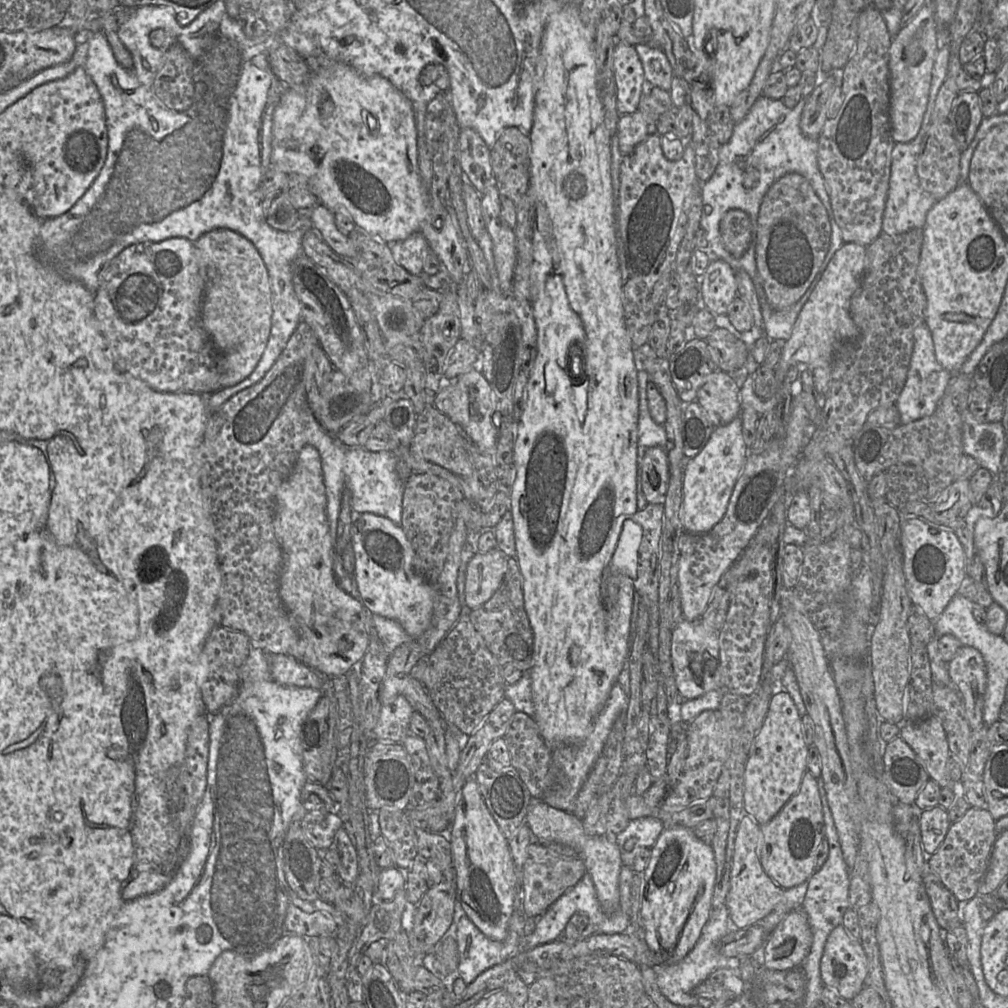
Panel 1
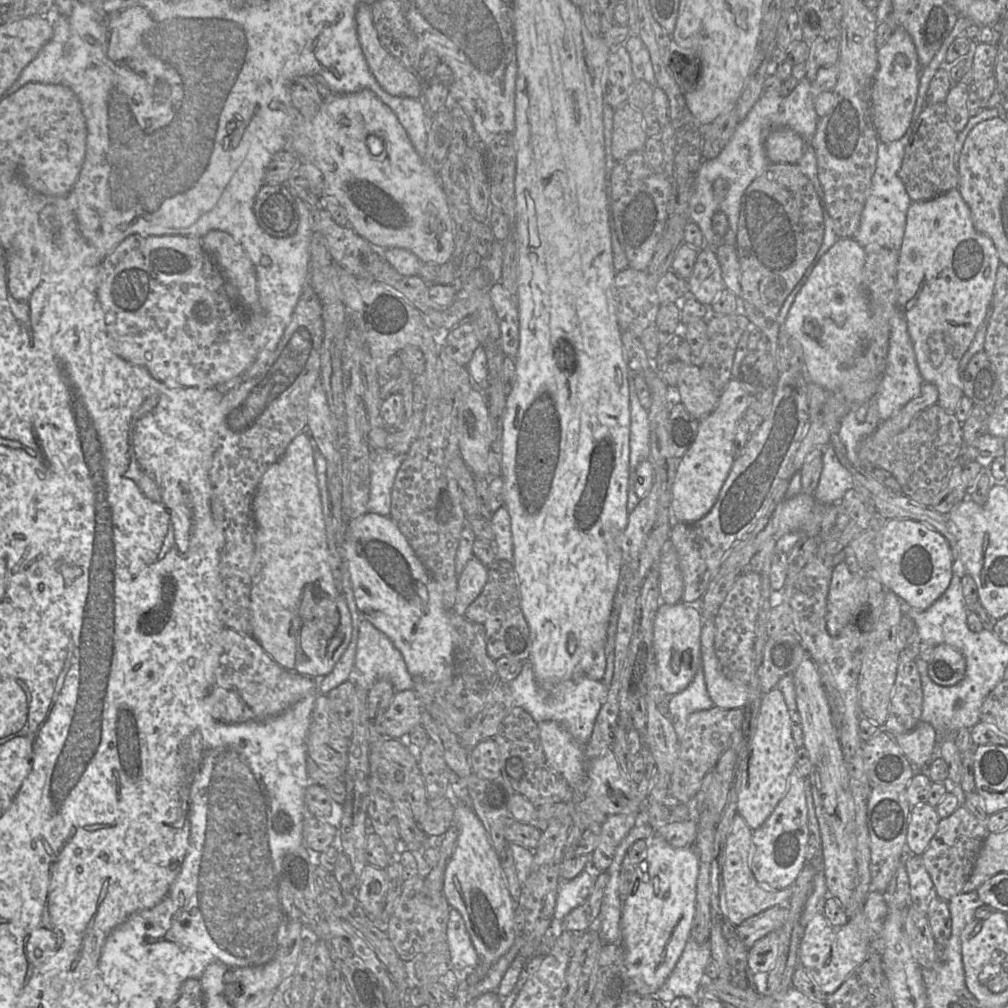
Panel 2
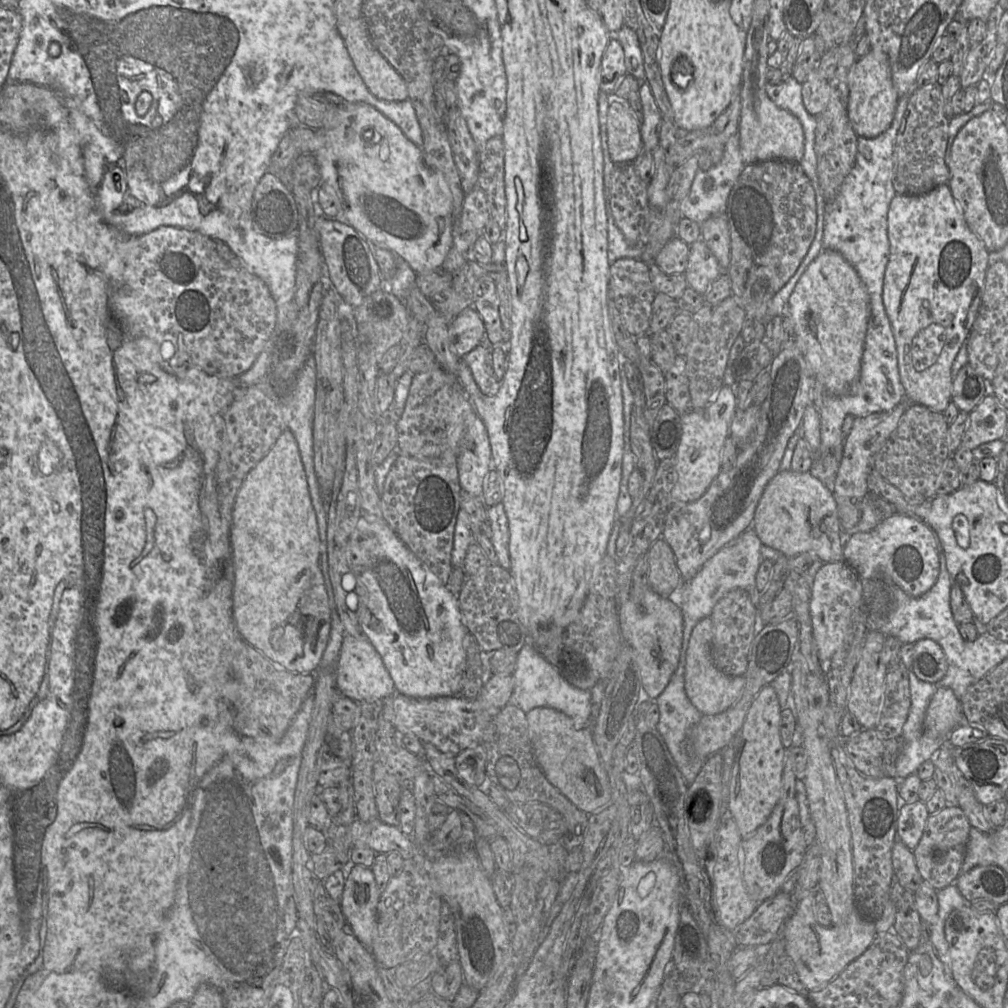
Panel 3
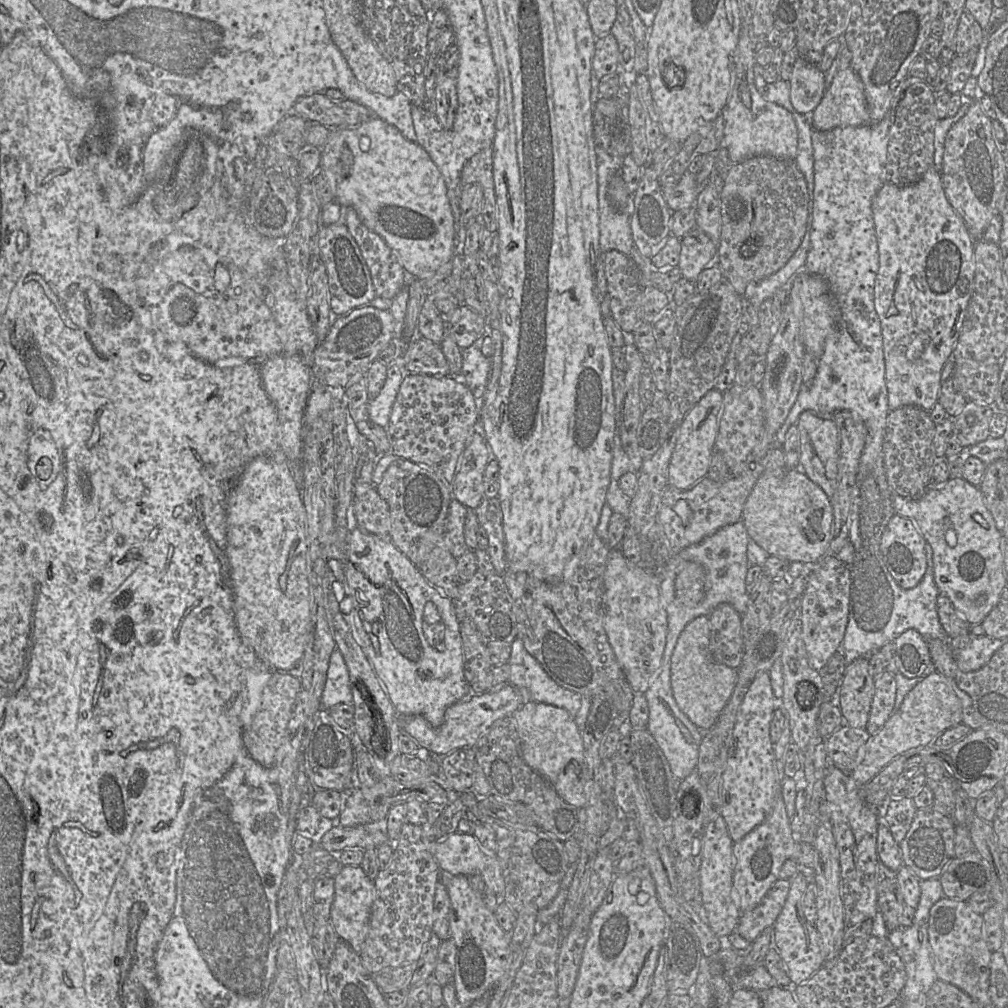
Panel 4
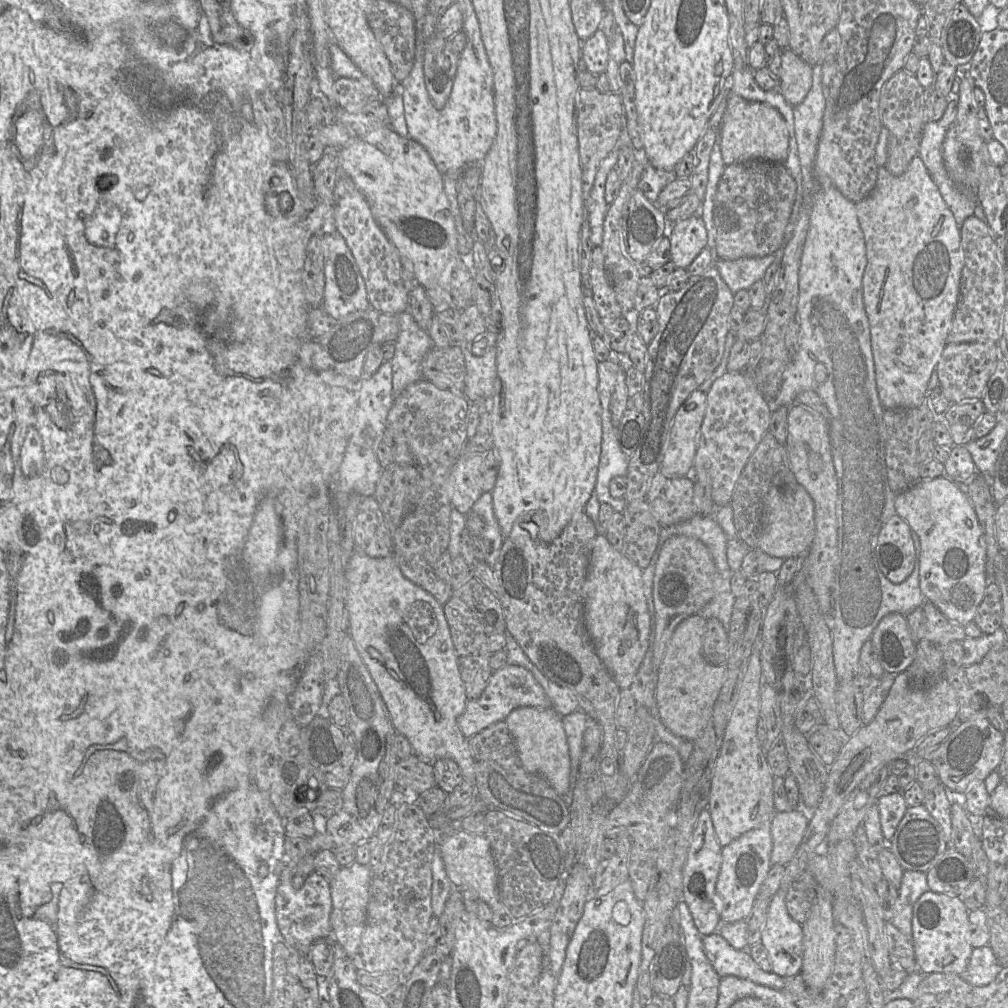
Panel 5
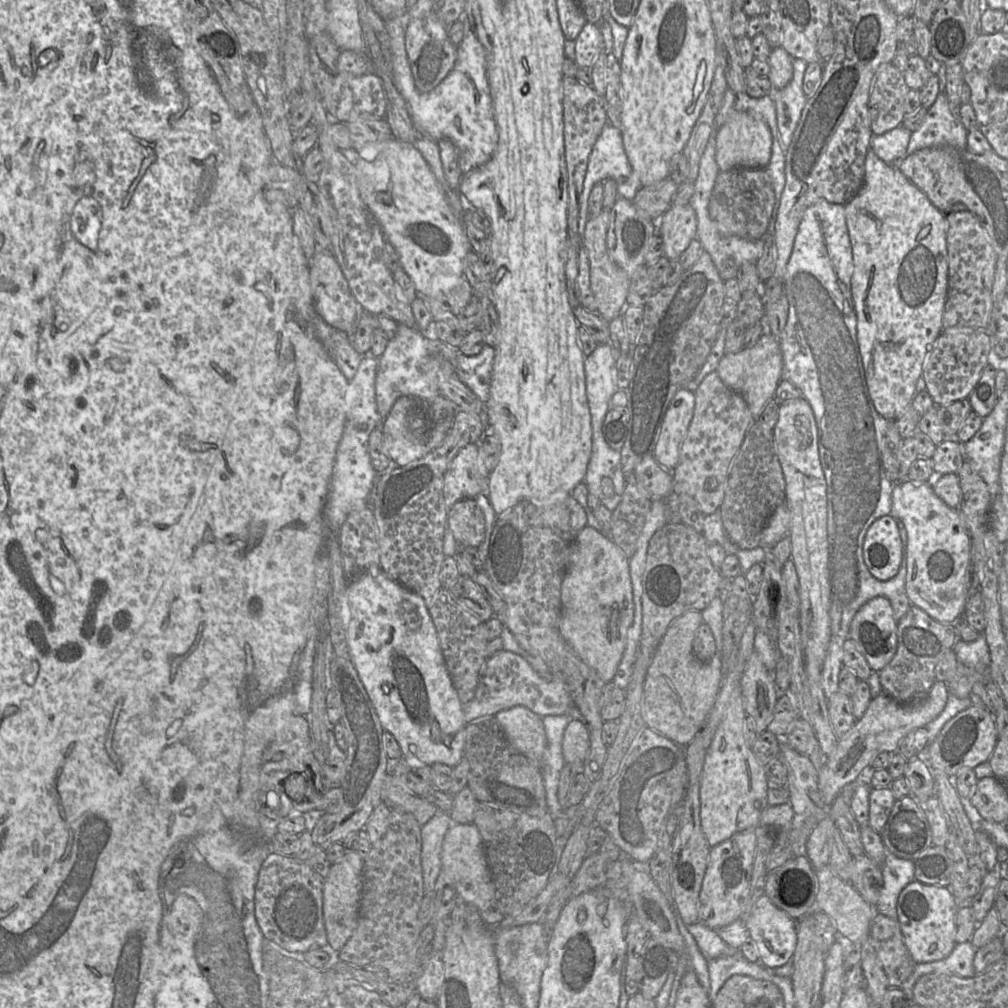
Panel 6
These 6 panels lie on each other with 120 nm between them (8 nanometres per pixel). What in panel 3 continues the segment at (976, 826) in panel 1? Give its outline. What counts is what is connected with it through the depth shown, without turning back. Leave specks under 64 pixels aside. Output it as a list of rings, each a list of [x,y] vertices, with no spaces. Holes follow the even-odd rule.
[[[947,806],[929,816],[921,840],[912,852],[923,881],[936,891],[954,884],[962,873],[972,827],[967,815],[959,806]]]

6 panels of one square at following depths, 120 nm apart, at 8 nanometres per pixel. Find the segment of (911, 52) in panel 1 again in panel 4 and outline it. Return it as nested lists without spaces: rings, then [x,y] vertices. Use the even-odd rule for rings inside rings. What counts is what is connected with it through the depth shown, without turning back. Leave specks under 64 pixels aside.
[[[851,68],[839,72],[827,85],[824,97],[811,114],[814,129],[858,127],[869,123],[864,87]]]

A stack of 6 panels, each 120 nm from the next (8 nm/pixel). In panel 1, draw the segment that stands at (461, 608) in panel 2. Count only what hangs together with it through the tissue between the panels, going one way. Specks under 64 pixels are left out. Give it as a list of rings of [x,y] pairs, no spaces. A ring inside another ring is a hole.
[[[497,547],[489,552],[475,552],[470,559],[465,580],[464,604],[472,611],[485,604],[499,589],[509,558]]]

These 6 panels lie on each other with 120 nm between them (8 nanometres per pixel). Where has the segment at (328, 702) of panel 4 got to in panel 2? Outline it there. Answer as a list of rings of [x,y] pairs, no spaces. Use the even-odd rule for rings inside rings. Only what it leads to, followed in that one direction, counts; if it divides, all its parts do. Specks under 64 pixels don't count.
[[[363,620],[358,628],[358,642],[353,669],[349,681],[357,687],[370,690],[375,682],[388,680],[392,683],[395,693],[411,690],[415,687],[415,679],[409,674],[405,661],[391,640],[369,621]]]

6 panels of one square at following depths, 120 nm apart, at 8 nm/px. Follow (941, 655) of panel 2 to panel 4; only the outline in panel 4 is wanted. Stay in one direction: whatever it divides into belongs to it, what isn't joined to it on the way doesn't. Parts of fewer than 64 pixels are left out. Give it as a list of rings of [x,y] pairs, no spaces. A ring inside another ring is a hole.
[[[908,629],[893,641],[893,662],[906,677],[925,677],[933,671],[927,639],[917,630]]]

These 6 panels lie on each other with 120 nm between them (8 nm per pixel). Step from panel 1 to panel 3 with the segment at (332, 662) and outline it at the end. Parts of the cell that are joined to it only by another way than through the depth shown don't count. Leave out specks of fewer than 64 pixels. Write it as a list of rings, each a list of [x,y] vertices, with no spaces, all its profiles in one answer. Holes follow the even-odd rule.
[[[285,430],[277,439],[267,455],[246,475],[235,499],[230,529],[230,543],[233,559],[234,581],[232,586],[232,611],[236,630],[241,639],[259,651],[277,667],[289,672],[313,673],[321,668],[321,660],[327,647],[331,632],[332,608],[319,565],[320,536],[317,517],[309,492],[307,477],[302,463],[299,447],[293,433]]]

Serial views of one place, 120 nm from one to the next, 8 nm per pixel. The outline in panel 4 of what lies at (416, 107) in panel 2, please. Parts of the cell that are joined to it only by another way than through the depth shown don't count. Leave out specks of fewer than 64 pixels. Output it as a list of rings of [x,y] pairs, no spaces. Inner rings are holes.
[[[397,91],[391,97],[379,96],[379,98],[362,100],[367,102],[360,102],[361,105],[367,107],[380,119],[396,127],[407,140],[416,142],[411,115],[412,104],[405,94]]]

